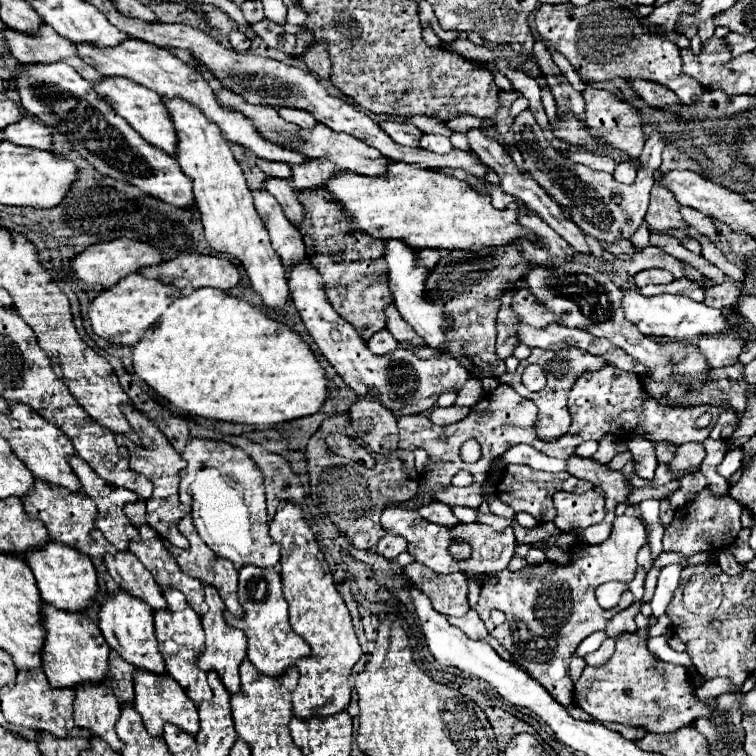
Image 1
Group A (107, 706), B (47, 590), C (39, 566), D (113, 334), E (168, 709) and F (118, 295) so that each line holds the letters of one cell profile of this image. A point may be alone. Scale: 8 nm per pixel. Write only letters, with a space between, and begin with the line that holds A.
A
B C
D F
E

